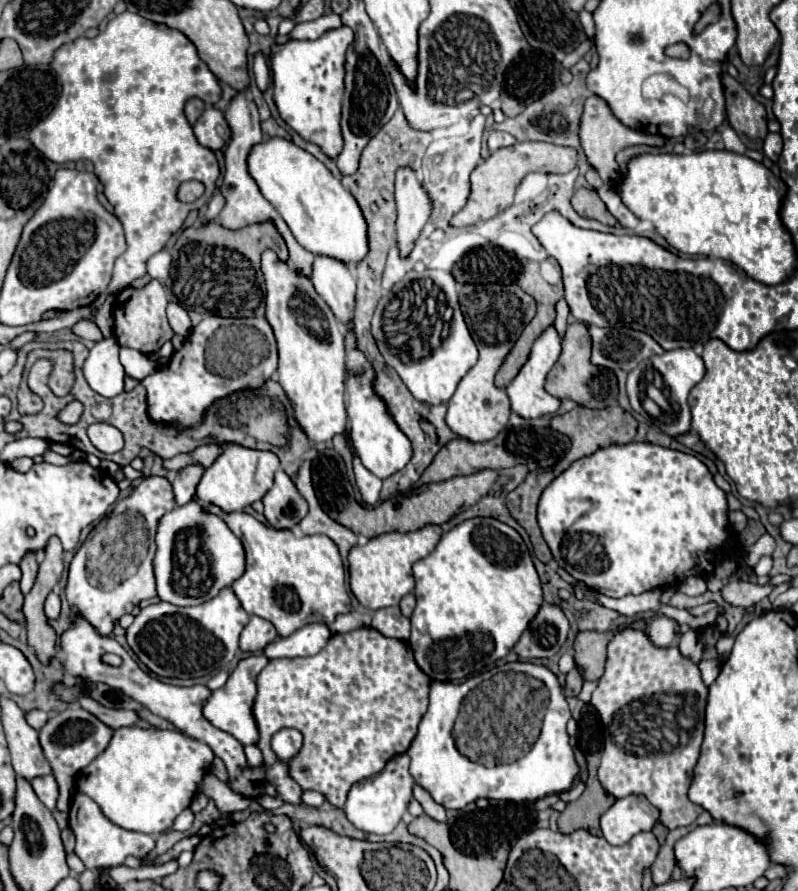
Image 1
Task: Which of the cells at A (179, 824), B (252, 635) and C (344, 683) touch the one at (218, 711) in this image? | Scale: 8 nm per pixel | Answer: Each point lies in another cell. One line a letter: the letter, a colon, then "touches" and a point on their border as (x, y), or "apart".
A: apart
B: touches (253, 653)
C: touches (253, 703)

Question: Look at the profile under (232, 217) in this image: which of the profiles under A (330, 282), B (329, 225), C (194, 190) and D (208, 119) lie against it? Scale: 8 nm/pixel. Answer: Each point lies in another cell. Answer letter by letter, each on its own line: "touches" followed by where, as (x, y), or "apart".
A: touches (311, 265)
B: touches (271, 203)
C: apart
D: touches (229, 129)

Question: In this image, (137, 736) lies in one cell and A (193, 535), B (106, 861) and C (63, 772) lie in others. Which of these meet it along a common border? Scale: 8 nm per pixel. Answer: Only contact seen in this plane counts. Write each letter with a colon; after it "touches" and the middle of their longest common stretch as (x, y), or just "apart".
A: apart
B: touches (110, 819)
C: touches (92, 761)

